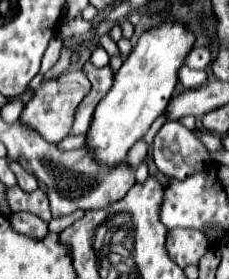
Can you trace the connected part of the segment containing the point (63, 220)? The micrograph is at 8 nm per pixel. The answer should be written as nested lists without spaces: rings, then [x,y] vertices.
[[[76,211],[74,215],[68,215],[68,217],[52,217],[52,221],[48,223],[48,227],[50,227],[50,231],[54,231],[54,233],[62,233],[62,229],[66,229],[72,221],[76,221],[76,219],[80,219],[82,217],[82,211]]]

